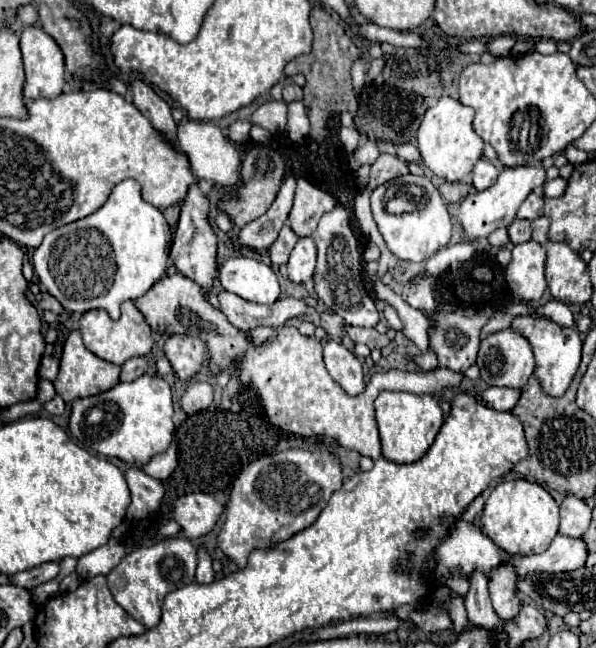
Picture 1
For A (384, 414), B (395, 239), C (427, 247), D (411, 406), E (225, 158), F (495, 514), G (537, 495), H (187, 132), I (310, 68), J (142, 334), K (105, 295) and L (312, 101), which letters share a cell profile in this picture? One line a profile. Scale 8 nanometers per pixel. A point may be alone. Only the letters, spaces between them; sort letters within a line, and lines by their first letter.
A D
B C
E H
F G
I L
J
K

